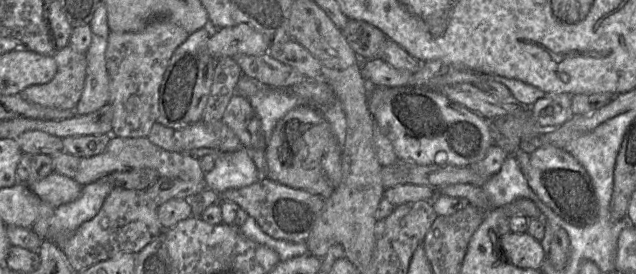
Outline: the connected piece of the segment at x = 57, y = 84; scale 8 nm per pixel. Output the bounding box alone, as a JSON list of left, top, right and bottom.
[19,44,86,110]

